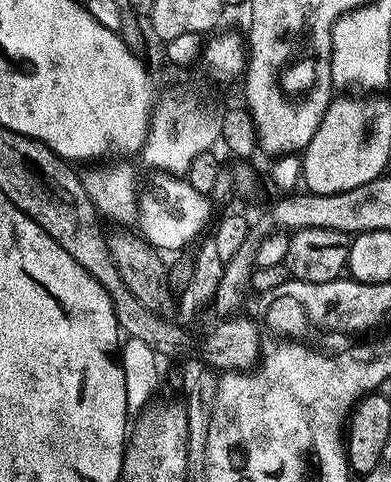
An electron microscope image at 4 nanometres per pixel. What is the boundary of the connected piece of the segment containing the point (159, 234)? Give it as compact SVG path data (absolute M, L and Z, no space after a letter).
M157 174L154 177L146 188L144 185L139 196L141 205L139 224L142 235L150 244L161 250L166 248L169 252L185 248L189 243L192 245L202 235L200 232L205 227L206 229L210 227L214 219L212 204L214 201L206 193L195 190L195 186L191 186L188 179L168 174Z

